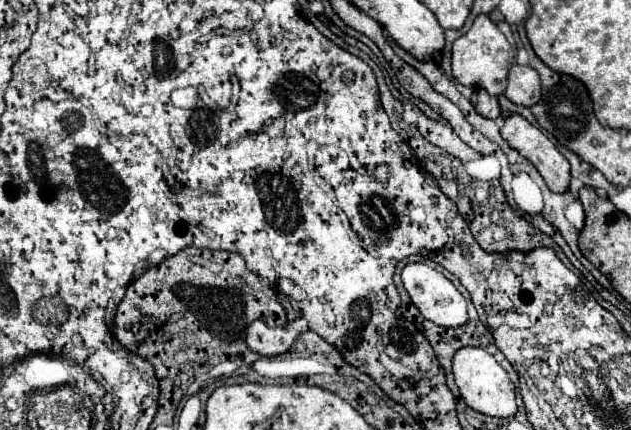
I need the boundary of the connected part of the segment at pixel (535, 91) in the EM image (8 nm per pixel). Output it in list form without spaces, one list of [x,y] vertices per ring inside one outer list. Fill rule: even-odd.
[[[513,65],[507,77],[509,85],[505,89],[505,97],[523,107],[533,107],[541,99],[541,85],[539,85],[539,75],[535,69],[529,65]]]

